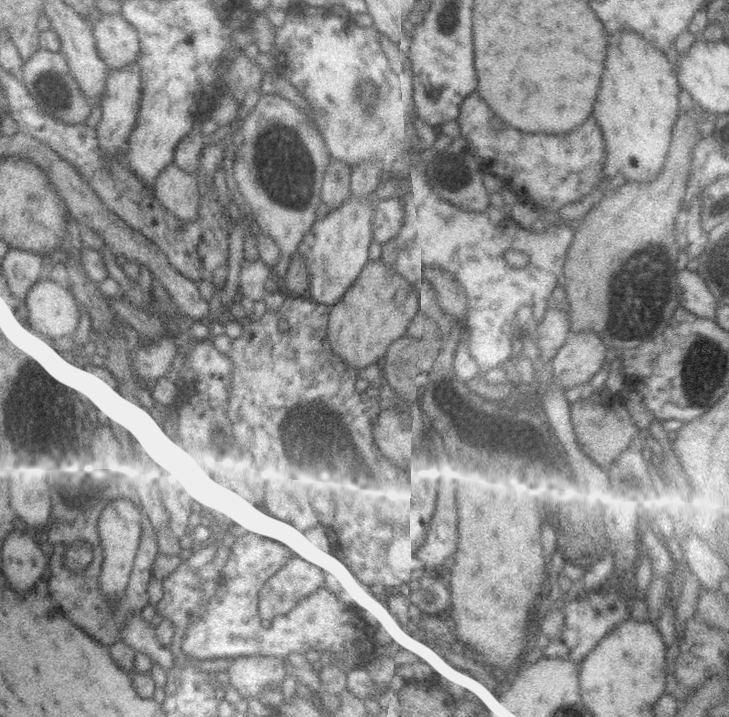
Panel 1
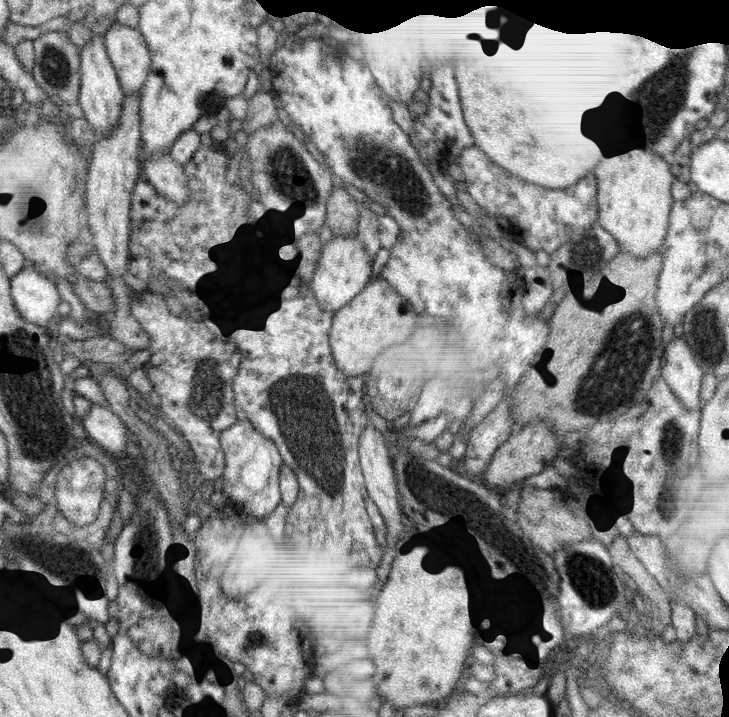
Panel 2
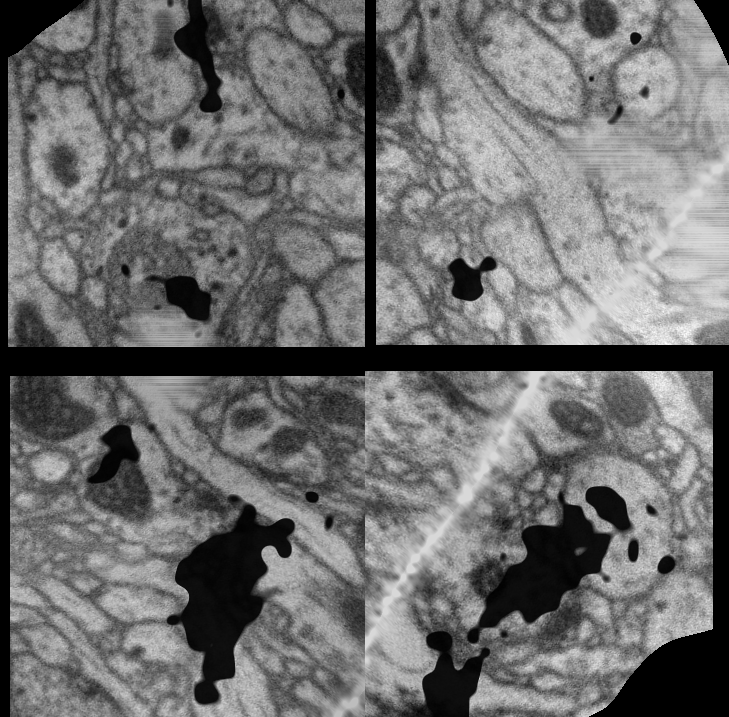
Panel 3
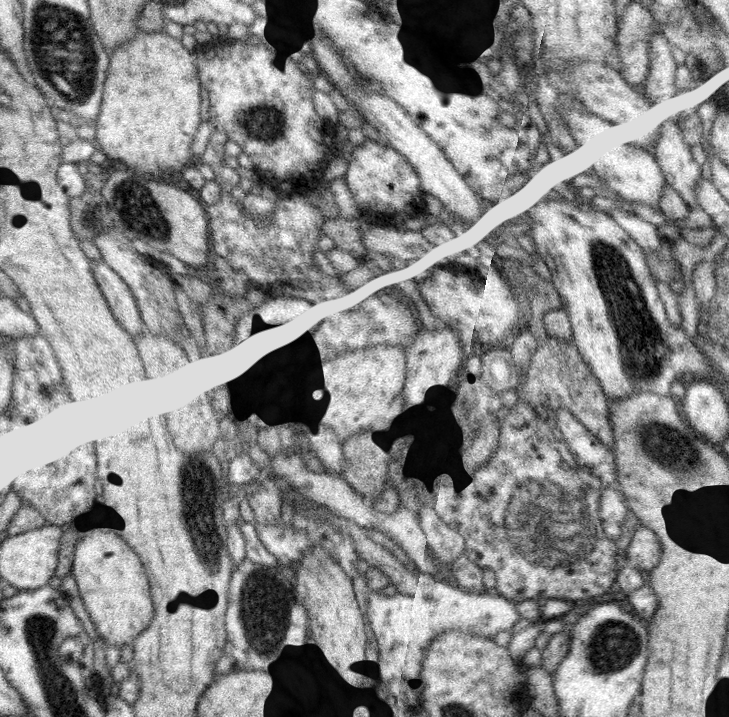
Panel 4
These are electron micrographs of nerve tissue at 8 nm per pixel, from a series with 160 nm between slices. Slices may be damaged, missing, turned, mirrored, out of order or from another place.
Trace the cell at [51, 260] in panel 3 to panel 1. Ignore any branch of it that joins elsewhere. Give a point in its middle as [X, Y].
[117, 41]

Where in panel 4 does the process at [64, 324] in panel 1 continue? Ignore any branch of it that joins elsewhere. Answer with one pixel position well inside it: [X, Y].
[706, 410]

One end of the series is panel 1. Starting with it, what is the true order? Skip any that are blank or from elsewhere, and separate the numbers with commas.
1, 2, 3, 4

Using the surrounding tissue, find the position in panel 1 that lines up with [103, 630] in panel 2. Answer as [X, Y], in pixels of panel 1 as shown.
[147, 657]

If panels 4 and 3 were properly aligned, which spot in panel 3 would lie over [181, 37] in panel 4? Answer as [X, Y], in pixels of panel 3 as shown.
[607, 620]

